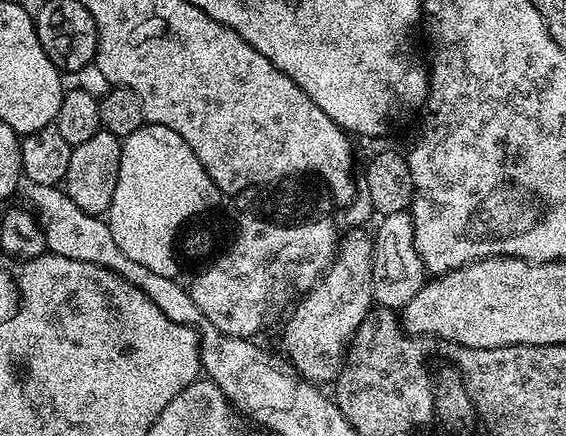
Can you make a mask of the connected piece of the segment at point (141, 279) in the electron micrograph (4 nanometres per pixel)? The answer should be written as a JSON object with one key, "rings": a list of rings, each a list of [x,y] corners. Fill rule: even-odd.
{"rings":[[[32,183],[26,188],[28,189],[27,196],[34,204],[32,207],[40,223],[44,243],[52,253],[113,271],[127,283],[145,292],[157,304],[157,308],[161,309],[162,314],[174,323],[181,323],[183,326],[192,328],[204,325],[203,313],[193,304],[190,291],[184,287],[182,289],[175,278],[160,276],[157,272],[142,267],[135,260],[129,260],[125,252],[118,247],[112,230],[102,217],[89,214],[79,208],[60,187]]]}

